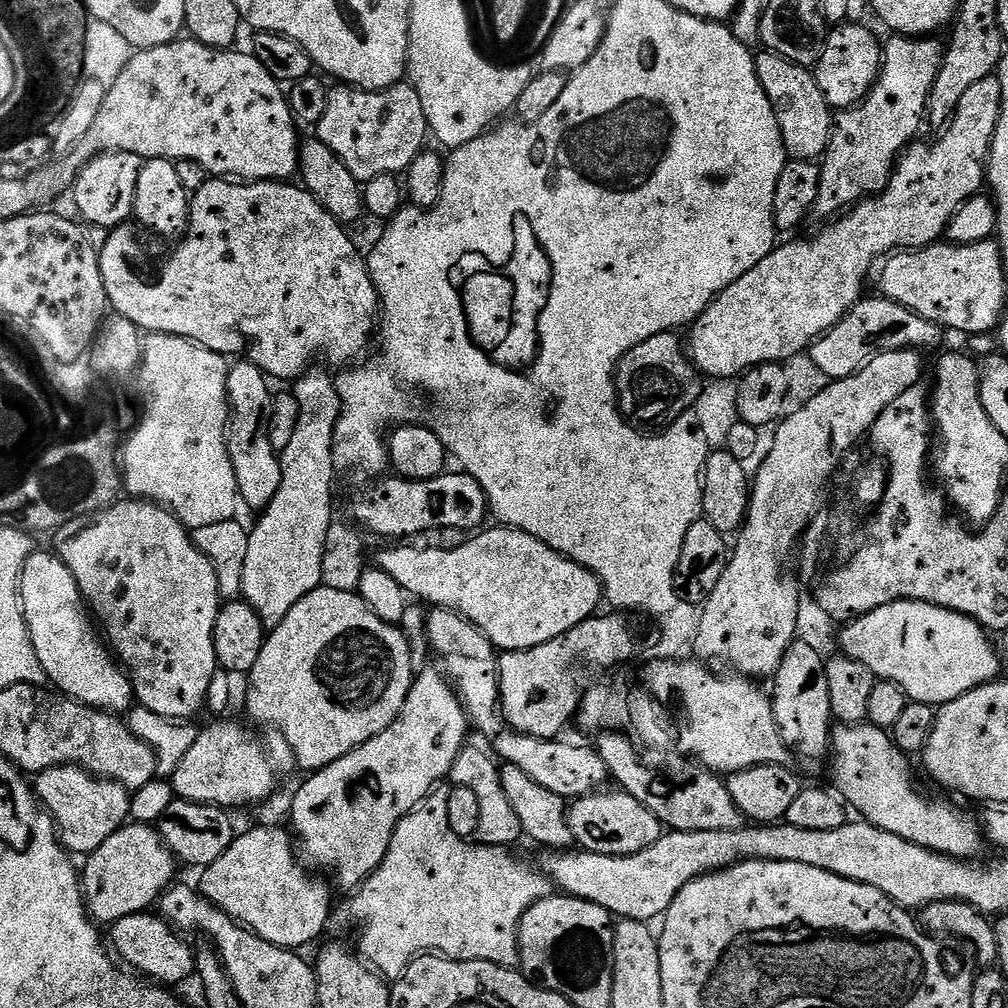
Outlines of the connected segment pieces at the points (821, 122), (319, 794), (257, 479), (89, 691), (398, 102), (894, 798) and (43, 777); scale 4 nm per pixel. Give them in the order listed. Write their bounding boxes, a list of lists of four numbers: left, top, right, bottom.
[[755,50,834,161],[291,670,470,889],[228,358,282,510],[20,551,134,714],[318,82,429,182],[831,722,986,861],[34,764,130,854]]

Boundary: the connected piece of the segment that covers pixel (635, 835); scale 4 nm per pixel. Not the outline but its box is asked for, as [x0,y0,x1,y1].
[568,790,662,856]

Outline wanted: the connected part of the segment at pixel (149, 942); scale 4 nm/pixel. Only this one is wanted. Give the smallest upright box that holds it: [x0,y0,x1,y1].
[110,911,196,986]

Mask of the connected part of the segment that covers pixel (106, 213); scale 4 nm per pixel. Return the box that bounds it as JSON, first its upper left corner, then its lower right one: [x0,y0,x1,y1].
[70,152,141,230]

